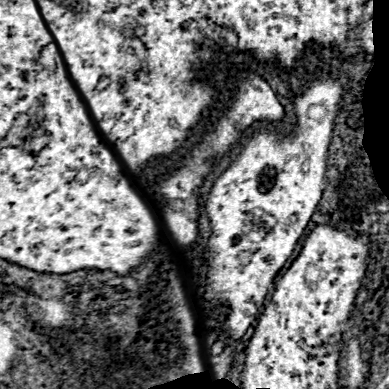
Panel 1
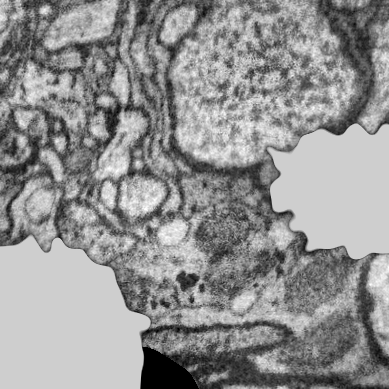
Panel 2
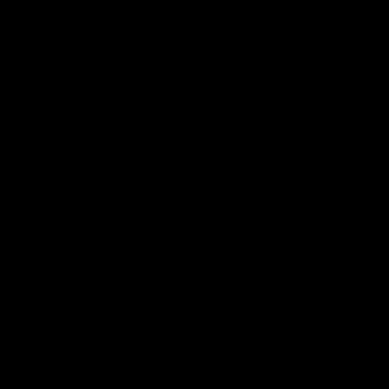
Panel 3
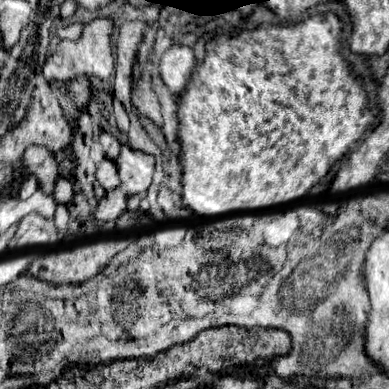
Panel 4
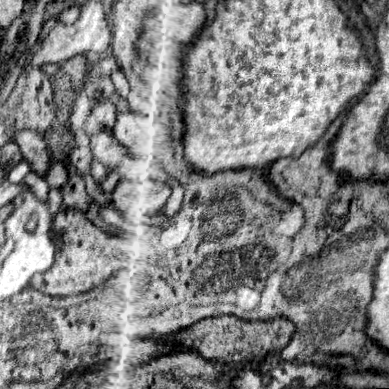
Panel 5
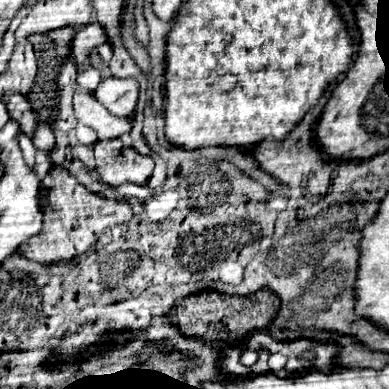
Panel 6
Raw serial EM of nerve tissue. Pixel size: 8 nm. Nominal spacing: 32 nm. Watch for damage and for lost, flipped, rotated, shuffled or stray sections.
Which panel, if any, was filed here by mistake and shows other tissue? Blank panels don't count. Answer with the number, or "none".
1

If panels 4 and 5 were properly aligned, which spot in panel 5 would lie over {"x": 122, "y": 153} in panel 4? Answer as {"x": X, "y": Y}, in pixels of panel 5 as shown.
{"x": 119, "y": 120}

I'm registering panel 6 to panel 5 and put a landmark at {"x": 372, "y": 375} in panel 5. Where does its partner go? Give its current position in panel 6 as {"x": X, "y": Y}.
{"x": 361, "y": 354}

